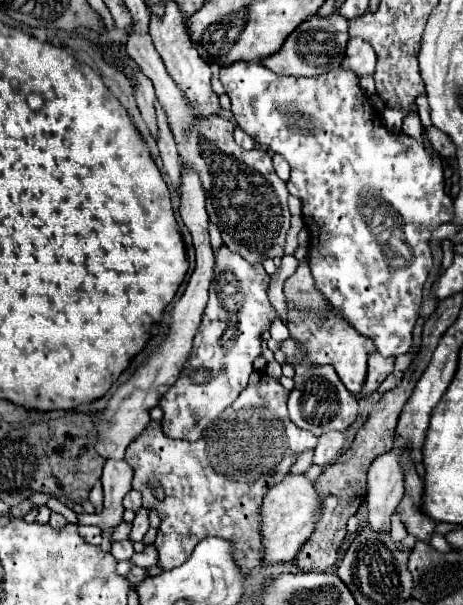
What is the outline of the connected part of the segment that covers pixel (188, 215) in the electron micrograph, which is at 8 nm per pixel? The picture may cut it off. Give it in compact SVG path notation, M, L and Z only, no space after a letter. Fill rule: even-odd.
M183 168L183 182L181 182L181 218L185 222L185 226L189 228L191 236L193 236L193 246L195 246L195 254L197 254L197 266L185 286L183 296L173 304L171 314L171 322L169 322L169 334L161 340L161 344L149 354L149 358L135 370L135 374L123 384L119 386L119 390L109 398L107 406L103 412L97 414L97 442L95 442L95 452L97 456L105 458L105 460L121 460L125 456L127 446L137 440L137 436L147 428L147 424L151 422L149 418L149 410L153 406L157 406L159 398L175 384L175 380L179 378L191 346L193 346L193 338L199 330L201 318L203 318L203 310L207 304L207 294L209 294L209 284L213 278L213 266L215 266L215 256L213 250L209 246L209 234L207 234L207 212L205 212L205 194L199 182L199 176L193 174L193 170Z

